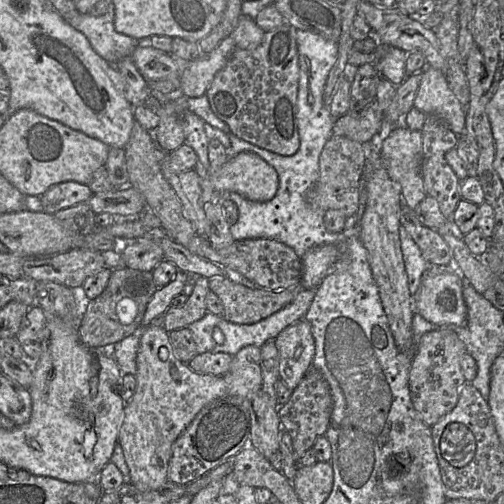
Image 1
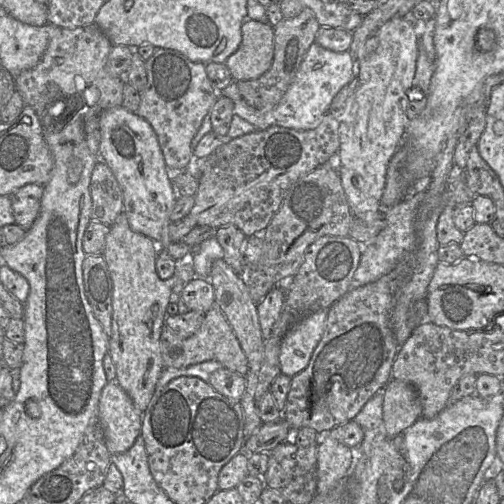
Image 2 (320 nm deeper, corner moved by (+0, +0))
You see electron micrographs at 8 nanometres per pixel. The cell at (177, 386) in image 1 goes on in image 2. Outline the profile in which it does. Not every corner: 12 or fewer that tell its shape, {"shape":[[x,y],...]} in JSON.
{"shape":[[124,211],[102,255],[113,282],[109,354],[144,413],[164,370],[160,337],[173,287],[158,245]]}

